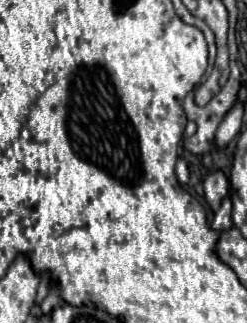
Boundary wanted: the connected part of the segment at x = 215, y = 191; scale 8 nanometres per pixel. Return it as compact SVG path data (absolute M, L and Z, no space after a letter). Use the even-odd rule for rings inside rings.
M213 172L205 178L205 200L211 210L219 210L223 198L229 196L229 180L223 172Z

